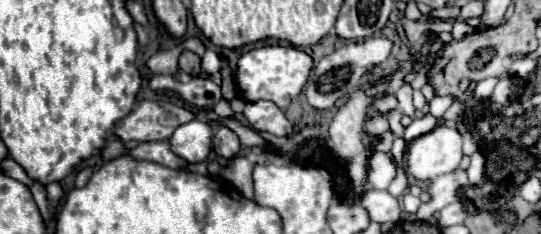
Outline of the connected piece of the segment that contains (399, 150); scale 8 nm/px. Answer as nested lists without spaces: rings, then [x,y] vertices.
[[[397,138],[394,140],[390,153],[395,157],[398,165],[405,169],[403,158],[407,149],[407,143],[403,138]]]

